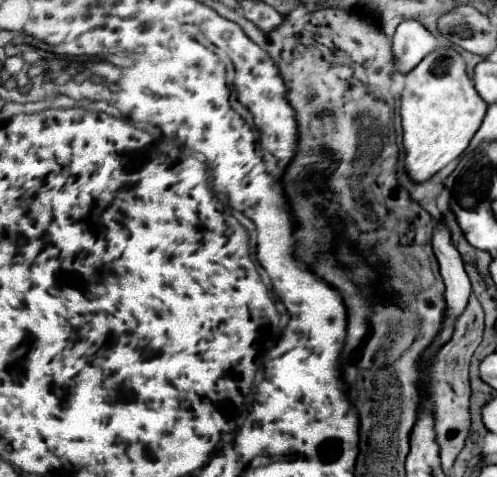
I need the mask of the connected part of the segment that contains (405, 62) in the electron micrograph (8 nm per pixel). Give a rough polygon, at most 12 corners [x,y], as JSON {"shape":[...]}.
{"shape":[[417,20],[391,38],[393,70],[411,72],[437,40]]}

